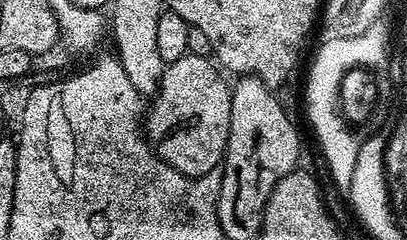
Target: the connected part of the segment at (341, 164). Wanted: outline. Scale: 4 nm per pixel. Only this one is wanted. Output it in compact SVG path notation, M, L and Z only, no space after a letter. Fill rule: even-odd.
M377 30L374 34L365 34L365 38L353 38L353 42L333 42L333 46L328 48L318 45L317 55L309 66L309 79L305 82L305 114L317 137L317 146L325 157L325 166L341 192L348 192L351 188L351 176L355 173L355 160L359 160L361 146L337 113L337 78L341 78L341 70L345 70L345 66L353 66L353 62L378 62L384 54L390 53L390 42L390 38Z

